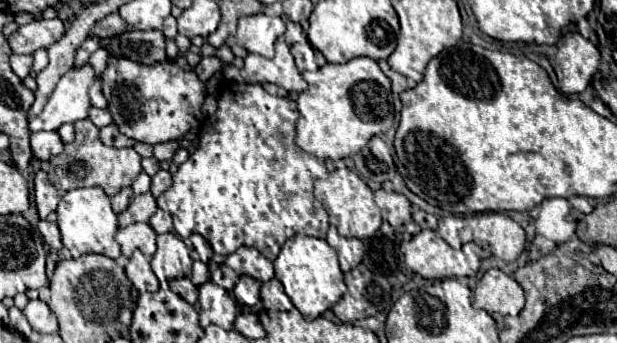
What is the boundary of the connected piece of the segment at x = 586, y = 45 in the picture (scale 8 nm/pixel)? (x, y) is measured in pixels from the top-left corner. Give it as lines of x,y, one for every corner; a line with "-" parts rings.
567,32
557,42
557,53
552,61
563,94
583,92
593,74
599,70
601,54
593,42
585,40
579,32

